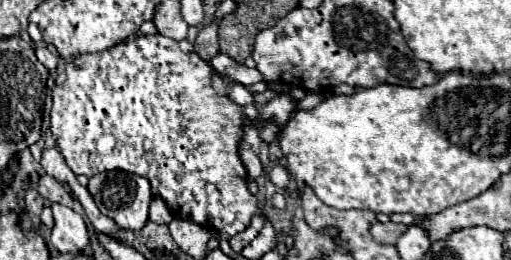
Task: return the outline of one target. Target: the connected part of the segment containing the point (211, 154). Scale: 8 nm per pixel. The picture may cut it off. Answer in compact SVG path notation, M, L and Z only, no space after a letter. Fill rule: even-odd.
M161 34L137 36L133 40L115 44L111 48L107 48L103 52L95 52L95 54L79 54L73 60L67 62L65 76L59 74L57 80L55 80L53 108L51 108L51 134L57 142L55 146L63 154L67 166L75 174L85 174L85 176L91 178L95 174L109 172L109 170L125 170L125 172L147 178L151 182L153 198L161 198L167 204L167 208L171 210L173 216L195 222L199 226L205 226L207 230L217 232L217 238L229 240L237 232L243 232L249 226L251 216L257 210L257 198L247 188L247 170L245 170L245 166L239 158L239 142L243 138L243 128L241 128L243 108L239 104L235 104L233 100L229 100L227 96L219 96L211 86L211 76L213 76L213 68L209 66L209 62L201 60L195 52L181 52L177 40L161 36Z

